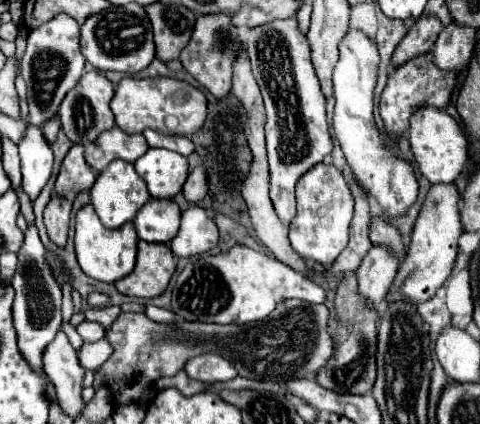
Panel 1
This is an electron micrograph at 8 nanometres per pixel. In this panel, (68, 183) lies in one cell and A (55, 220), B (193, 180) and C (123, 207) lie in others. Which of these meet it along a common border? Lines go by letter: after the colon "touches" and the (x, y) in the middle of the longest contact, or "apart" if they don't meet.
A: touches (63, 197)
B: apart
C: touches (94, 183)

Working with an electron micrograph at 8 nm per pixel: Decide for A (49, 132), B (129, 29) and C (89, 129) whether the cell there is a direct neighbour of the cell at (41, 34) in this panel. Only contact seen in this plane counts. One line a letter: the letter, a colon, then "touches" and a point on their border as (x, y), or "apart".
A: touches (49, 120)
B: touches (79, 44)
C: touches (68, 91)

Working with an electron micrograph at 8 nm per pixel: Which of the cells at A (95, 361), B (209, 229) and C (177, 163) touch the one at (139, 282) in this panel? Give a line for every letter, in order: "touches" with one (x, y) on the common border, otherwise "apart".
A: apart
B: touches (172, 252)
C: apart

